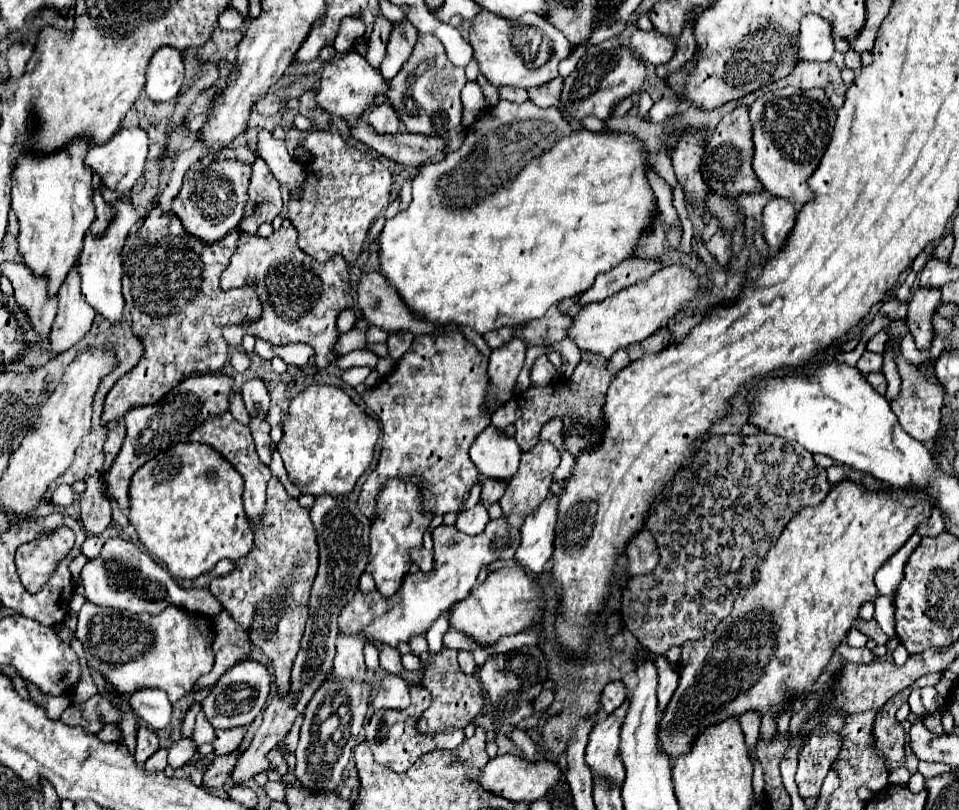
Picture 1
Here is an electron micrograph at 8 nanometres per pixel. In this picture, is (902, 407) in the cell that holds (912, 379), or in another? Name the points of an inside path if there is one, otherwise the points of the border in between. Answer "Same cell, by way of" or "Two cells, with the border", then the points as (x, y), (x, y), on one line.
Same cell, by way of (906, 393)

